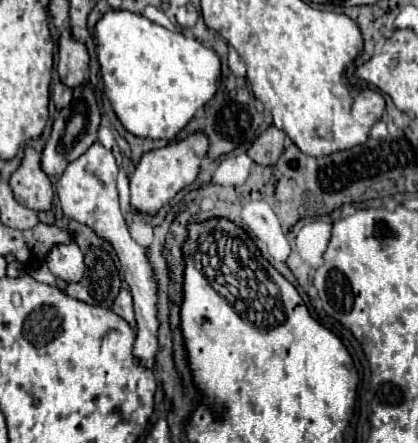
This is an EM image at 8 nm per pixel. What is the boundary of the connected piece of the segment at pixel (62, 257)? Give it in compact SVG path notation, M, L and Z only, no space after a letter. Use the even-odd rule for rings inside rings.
M76 242L60 244L58 248L54 248L54 252L50 252L50 256L46 258L46 264L50 272L64 282L80 282L86 272L84 254Z

